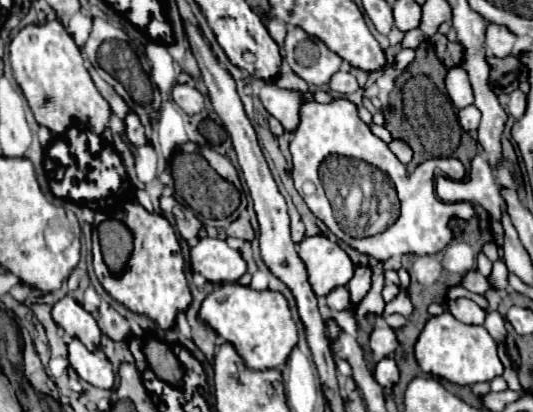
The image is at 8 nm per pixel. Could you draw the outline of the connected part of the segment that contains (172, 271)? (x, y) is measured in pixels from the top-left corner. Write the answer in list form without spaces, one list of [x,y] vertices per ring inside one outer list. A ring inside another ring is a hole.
[[[127,202],[117,208],[113,214],[133,232],[133,252],[119,276],[113,276],[103,260],[96,226],[92,231],[92,257],[95,274],[103,288],[121,304],[131,308],[137,314],[145,314],[157,322],[159,328],[167,330],[173,326],[177,312],[185,312],[191,304],[191,292],[183,274],[183,256],[181,246],[175,234],[175,228],[161,214],[147,212],[139,202]]]

